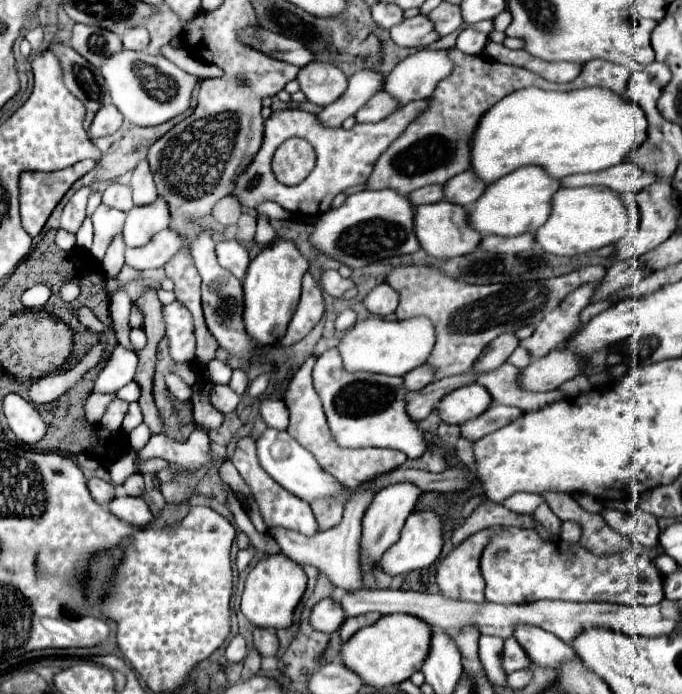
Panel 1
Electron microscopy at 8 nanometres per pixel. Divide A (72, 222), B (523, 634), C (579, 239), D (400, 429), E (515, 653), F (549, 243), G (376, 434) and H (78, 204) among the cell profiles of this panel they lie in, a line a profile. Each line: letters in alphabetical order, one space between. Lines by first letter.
A H
B
C F
D G
E

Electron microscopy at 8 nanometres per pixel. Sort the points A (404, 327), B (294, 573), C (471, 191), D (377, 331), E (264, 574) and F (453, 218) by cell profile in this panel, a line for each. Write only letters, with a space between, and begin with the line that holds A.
A D
B E
C
F

